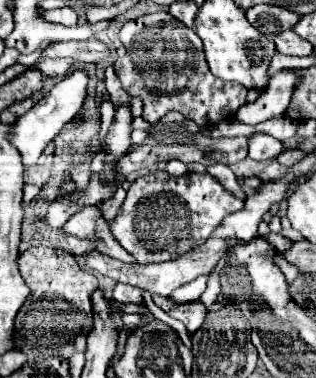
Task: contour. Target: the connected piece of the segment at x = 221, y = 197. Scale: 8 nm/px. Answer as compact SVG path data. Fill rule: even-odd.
M166 172L142 176L128 188L128 196L112 224L112 234L138 264L178 258L186 254L186 250L206 242L214 226L218 226L228 212L236 212L244 206L244 200L236 198L232 192L228 196L228 192L216 192L214 188L222 186L208 172L188 172L180 178L172 178Z

